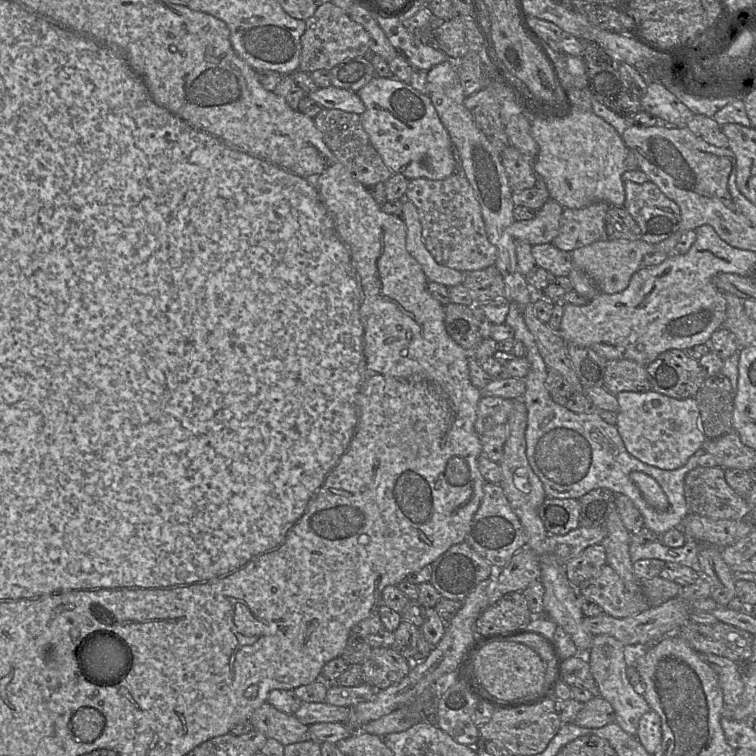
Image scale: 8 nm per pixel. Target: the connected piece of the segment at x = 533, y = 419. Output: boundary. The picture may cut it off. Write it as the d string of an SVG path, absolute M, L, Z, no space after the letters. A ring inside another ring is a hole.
M510 303L505 324L514 330L514 339L522 342L527 351L526 359L530 364L530 370L523 378L526 391L522 397L527 409L526 455L532 470L543 483L546 497L579 499L593 489L608 488L615 494L623 494L631 499L643 516L644 527L659 535L670 529L679 528L681 521L688 514L684 478L689 471L698 466L699 458L706 453L704 449L699 448L682 467L674 470L659 469L639 461L626 450L616 426L606 423L599 414L574 413L551 399L546 388L548 368L525 324L518 303ZM634 471L643 472L658 482L669 502L665 512L658 512L645 502L630 479L630 474Z

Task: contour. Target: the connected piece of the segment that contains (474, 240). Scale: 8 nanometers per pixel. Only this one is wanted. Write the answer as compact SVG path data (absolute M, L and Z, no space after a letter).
M462 168L442 180L410 180L406 199L417 207L424 244L438 264L462 272L495 265L497 248L488 240L480 204Z

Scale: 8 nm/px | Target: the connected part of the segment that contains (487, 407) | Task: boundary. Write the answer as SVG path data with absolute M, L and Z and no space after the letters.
M482 397L478 403L475 431L481 436L499 424L505 424L513 409L514 399Z

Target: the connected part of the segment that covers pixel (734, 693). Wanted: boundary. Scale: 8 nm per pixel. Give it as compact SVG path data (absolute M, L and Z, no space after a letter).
M713 654L701 655L717 675L723 692L725 707L734 708L738 706L744 692L744 683L741 679L738 664L728 658Z

